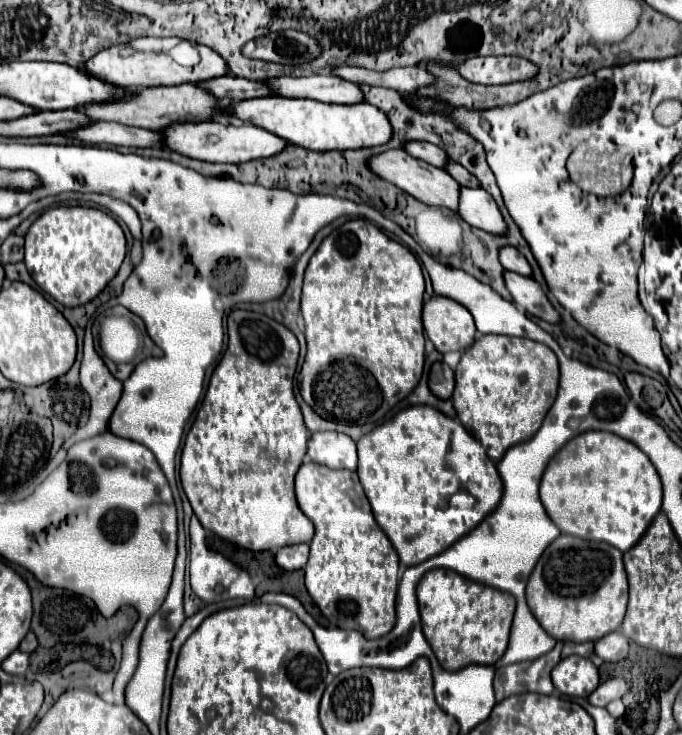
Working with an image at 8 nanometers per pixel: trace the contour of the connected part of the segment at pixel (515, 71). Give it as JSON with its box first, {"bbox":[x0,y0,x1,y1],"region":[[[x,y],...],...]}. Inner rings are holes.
{"bbox":[456,57,538,85],"region":[[[474,57],[456,65],[456,69],[466,81],[480,85],[524,81],[538,73],[538,67],[522,57]]]}

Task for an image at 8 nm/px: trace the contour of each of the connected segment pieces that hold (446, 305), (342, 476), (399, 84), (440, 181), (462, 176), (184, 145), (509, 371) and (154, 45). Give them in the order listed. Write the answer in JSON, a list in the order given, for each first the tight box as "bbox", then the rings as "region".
[{"bbox":[424,295,476,353],"region":[[[434,295],[424,303],[424,331],[440,353],[464,351],[476,335],[470,311],[454,299]]]},{"bbox":[296,461,400,639],"region":[[[304,461],[296,473],[296,499],[302,513],[314,523],[316,535],[310,543],[310,559],[305,566],[306,589],[314,603],[320,607],[324,617],[340,629],[356,629],[366,639],[376,639],[386,635],[396,621],[394,601],[398,589],[398,569],[400,559],[386,533],[376,523],[370,503],[362,491],[358,475],[346,469],[328,469],[316,465],[314,461]]]},{"bbox":[332,67,434,93],"region":[[[332,67],[332,75],[340,79],[348,79],[352,83],[368,83],[368,85],[382,85],[392,87],[400,93],[414,93],[424,85],[430,85],[434,77],[424,67],[402,67],[402,69],[390,69],[384,73],[368,71],[362,67]]]},{"bbox":[368,149,460,211],"region":[[[388,149],[388,151],[382,151],[378,155],[372,155],[372,159],[368,159],[368,167],[372,167],[372,173],[380,175],[380,179],[400,187],[402,191],[406,191],[408,195],[416,197],[418,201],[422,201],[426,205],[448,207],[452,211],[456,211],[456,207],[458,207],[460,185],[444,169],[432,167],[430,163],[414,159],[404,149]]]},{"bbox":[444,161,480,187],"region":[[[450,161],[448,163],[448,167],[444,167],[460,185],[466,185],[466,187],[478,187],[480,183],[478,183],[478,179],[472,175],[472,173],[468,173],[462,165],[456,165],[454,161]]]},{"bbox":[160,121,288,163],"region":[[[218,121],[168,125],[164,127],[164,131],[160,131],[160,135],[164,139],[162,147],[208,163],[244,163],[244,161],[276,155],[288,145],[286,139],[280,139],[274,133],[268,133],[256,125],[234,125],[234,123],[218,123]]]},{"bbox":[454,335,558,463],"region":[[[482,335],[464,353],[456,367],[454,409],[466,431],[482,443],[488,457],[498,463],[504,453],[540,429],[558,391],[558,359],[542,343],[508,337]]]},{"bbox":[82,37,228,87],"region":[[[140,37],[140,39],[132,39],[130,43],[120,43],[120,45],[112,45],[104,51],[100,51],[98,55],[94,55],[92,59],[88,59],[82,67],[84,71],[92,71],[92,75],[100,75],[100,79],[108,79],[108,83],[116,83],[118,87],[158,87],[158,85],[182,85],[182,83],[198,83],[198,81],[206,81],[212,77],[220,77],[228,73],[226,61],[214,53],[212,49],[204,47],[204,45],[196,45],[194,49],[200,55],[200,61],[192,67],[184,67],[180,63],[176,63],[170,55],[170,49],[174,49],[182,39],[178,37],[166,37],[166,39],[158,39],[158,37]]]}]

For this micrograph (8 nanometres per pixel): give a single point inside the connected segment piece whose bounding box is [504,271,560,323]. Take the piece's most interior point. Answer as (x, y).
(527, 294)

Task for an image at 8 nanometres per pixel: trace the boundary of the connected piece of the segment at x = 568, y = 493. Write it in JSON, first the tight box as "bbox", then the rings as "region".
{"bbox":[540,431,662,551],"region":[[[588,431],[570,439],[548,461],[540,481],[540,499],[562,533],[606,541],[628,551],[660,511],[662,485],[654,465],[634,443],[614,433]]]}

